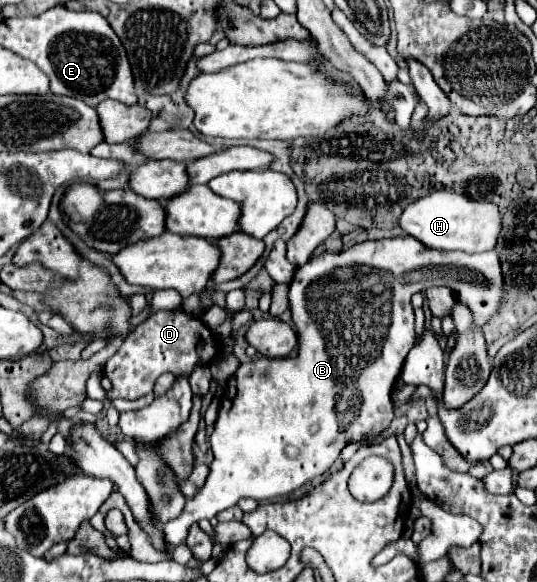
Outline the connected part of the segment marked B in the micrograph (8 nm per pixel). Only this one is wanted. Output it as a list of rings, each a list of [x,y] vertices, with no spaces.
[[[407,235],[363,241],[341,253],[323,251],[319,257],[299,267],[289,285],[289,307],[299,335],[299,353],[289,359],[257,359],[239,365],[233,375],[235,389],[231,389],[229,383],[225,399],[221,401],[215,431],[211,435],[215,459],[211,463],[207,483],[191,501],[187,501],[183,513],[165,525],[165,545],[175,549],[187,539],[191,523],[211,519],[217,513],[237,505],[237,501],[243,497],[267,501],[303,487],[311,479],[327,473],[343,447],[349,443],[375,443],[375,439],[393,421],[391,391],[403,369],[405,357],[415,343],[411,317],[413,309],[409,303],[411,295],[437,285],[445,285],[453,291],[455,299],[471,311],[475,327],[483,327],[493,315],[501,311],[505,283],[497,251],[479,255],[437,251]]]

